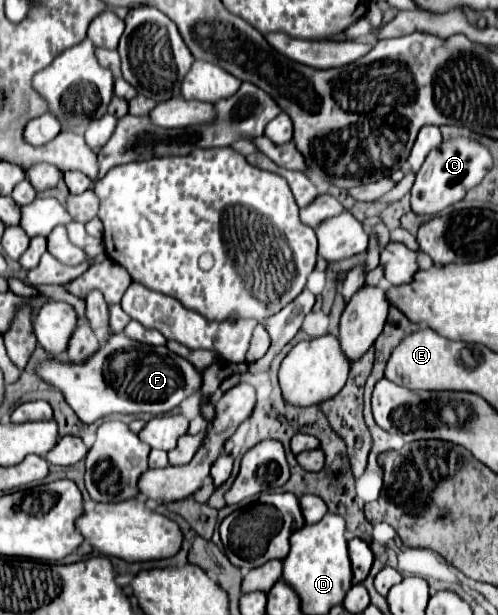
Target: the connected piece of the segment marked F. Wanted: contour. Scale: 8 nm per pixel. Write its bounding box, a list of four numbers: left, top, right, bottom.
[36,332,202,424]

